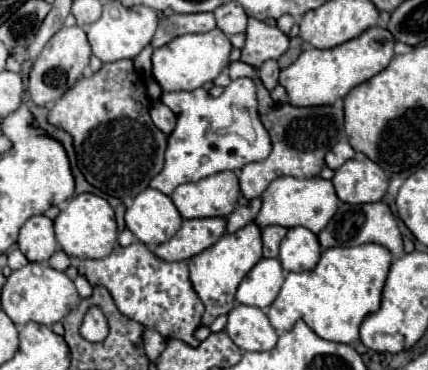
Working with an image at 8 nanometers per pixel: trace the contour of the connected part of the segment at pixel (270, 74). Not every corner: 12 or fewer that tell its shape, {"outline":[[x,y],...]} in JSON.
{"outline":[[274,59],[260,65],[258,75],[266,89],[278,85],[280,67]]}

